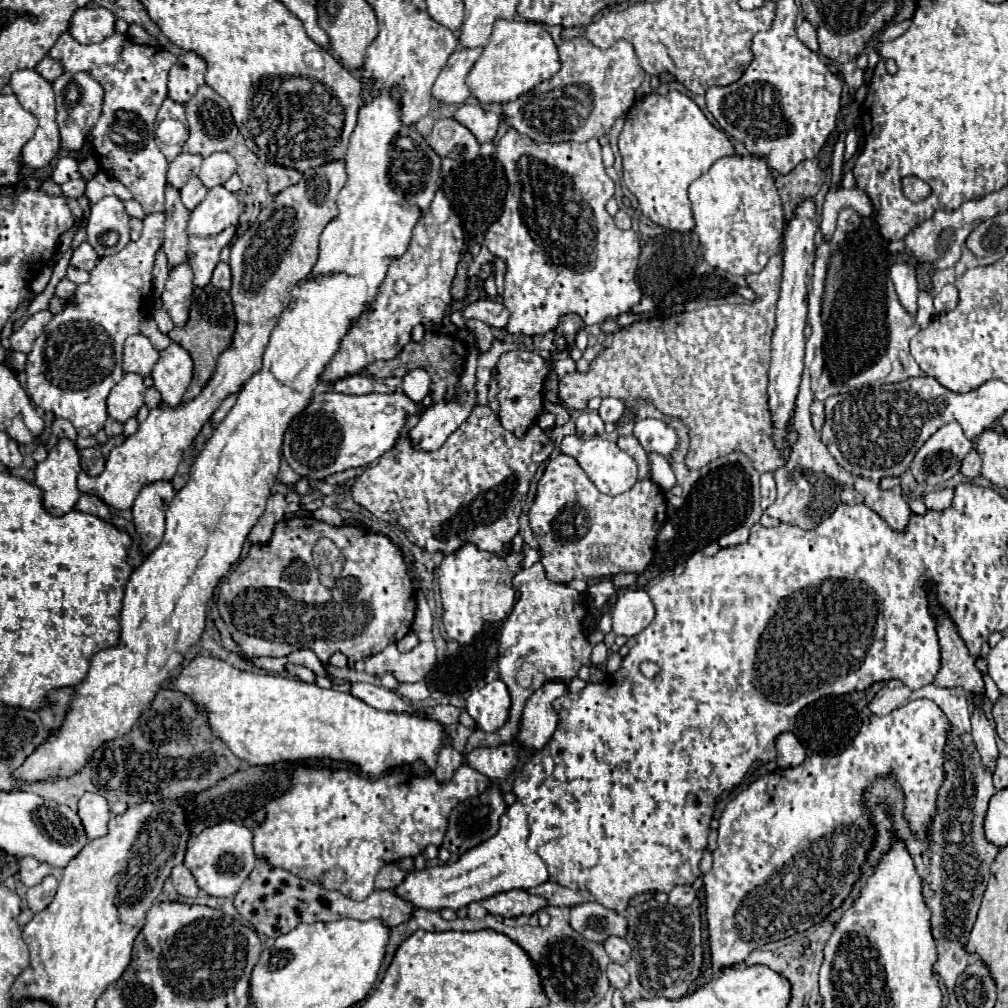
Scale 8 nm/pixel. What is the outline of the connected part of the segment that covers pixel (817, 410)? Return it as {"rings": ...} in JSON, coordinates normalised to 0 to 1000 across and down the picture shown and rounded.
{"rings":[[[808,397],[808,399],[806,399],[804,409],[806,409],[806,421],[808,421],[808,427],[810,427],[810,429],[813,429],[815,421],[817,421],[817,399]]]}

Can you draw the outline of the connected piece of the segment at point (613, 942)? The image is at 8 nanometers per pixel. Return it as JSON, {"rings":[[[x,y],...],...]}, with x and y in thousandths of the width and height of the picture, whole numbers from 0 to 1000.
{"rings":[[[605,929],[605,931],[599,935],[599,942],[601,942],[601,946],[605,948],[605,952],[609,952],[609,954],[613,954],[613,956],[621,956],[623,950],[625,950],[625,946],[627,946],[623,935],[617,933],[617,931],[609,931],[609,929]]]}

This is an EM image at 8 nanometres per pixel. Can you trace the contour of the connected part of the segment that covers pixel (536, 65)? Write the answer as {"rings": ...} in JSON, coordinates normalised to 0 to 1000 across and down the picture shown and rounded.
{"rings":[[[494,20],[490,24],[486,42],[480,46],[478,56],[466,69],[462,83],[476,101],[506,101],[516,93],[528,89],[536,81],[548,77],[556,69],[556,56],[548,36],[536,22]]]}

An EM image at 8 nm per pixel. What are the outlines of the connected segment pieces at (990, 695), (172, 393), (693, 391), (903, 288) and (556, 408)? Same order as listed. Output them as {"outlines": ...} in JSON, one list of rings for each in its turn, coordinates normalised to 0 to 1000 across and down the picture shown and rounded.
{"outlines":[[[[978,669],[978,673],[976,673],[975,670],[975,675],[976,675],[976,683],[978,683],[978,692],[982,694],[982,698],[986,700],[988,696],[990,696],[990,692],[992,692],[992,685],[988,683],[988,679],[984,677],[984,673]]],[[[169,341],[159,349],[159,355],[151,367],[151,377],[153,385],[161,391],[161,397],[169,403],[175,403],[190,377],[188,351],[181,343]]],[[[770,252],[764,256],[764,260],[760,262],[760,266],[754,270],[754,272],[744,272],[740,274],[740,280],[742,284],[750,290],[750,298],[743,299],[738,296],[739,300],[728,300],[728,302],[691,302],[690,304],[684,304],[680,302],[679,309],[688,310],[677,310],[677,312],[671,312],[671,313],[665,313],[665,315],[651,315],[651,317],[633,317],[629,319],[623,327],[613,327],[609,331],[609,337],[607,337],[607,343],[597,347],[597,351],[587,359],[585,367],[583,369],[565,369],[562,371],[560,375],[556,375],[556,383],[554,383],[554,393],[558,397],[558,401],[565,407],[579,407],[583,397],[589,395],[589,393],[595,393],[595,395],[639,395],[643,399],[647,399],[655,409],[663,411],[663,413],[671,413],[675,415],[681,425],[685,427],[685,450],[681,454],[681,462],[685,466],[692,466],[696,462],[700,462],[702,458],[714,454],[714,452],[720,452],[722,448],[726,446],[734,446],[738,448],[746,458],[748,458],[748,464],[752,468],[768,468],[772,466],[774,462],[778,462],[782,450],[784,450],[784,442],[786,438],[790,437],[788,435],[788,429],[784,429],[784,435],[780,435],[780,444],[778,446],[770,446],[768,440],[766,440],[766,417],[764,417],[764,407],[762,407],[762,391],[760,391],[760,383],[762,383],[762,363],[764,363],[764,337],[766,337],[766,329],[768,329],[768,310],[770,310],[770,300],[772,300],[772,292],[774,292],[774,278],[776,278],[776,252]]],[[[887,262],[883,266],[883,274],[885,274],[895,304],[903,312],[909,312],[911,307],[911,279],[909,272],[907,272],[907,266],[903,262]]],[[[540,399],[540,407],[546,408],[551,412],[552,422],[558,423],[565,415],[562,405],[556,401],[550,401],[548,399]]]]}

